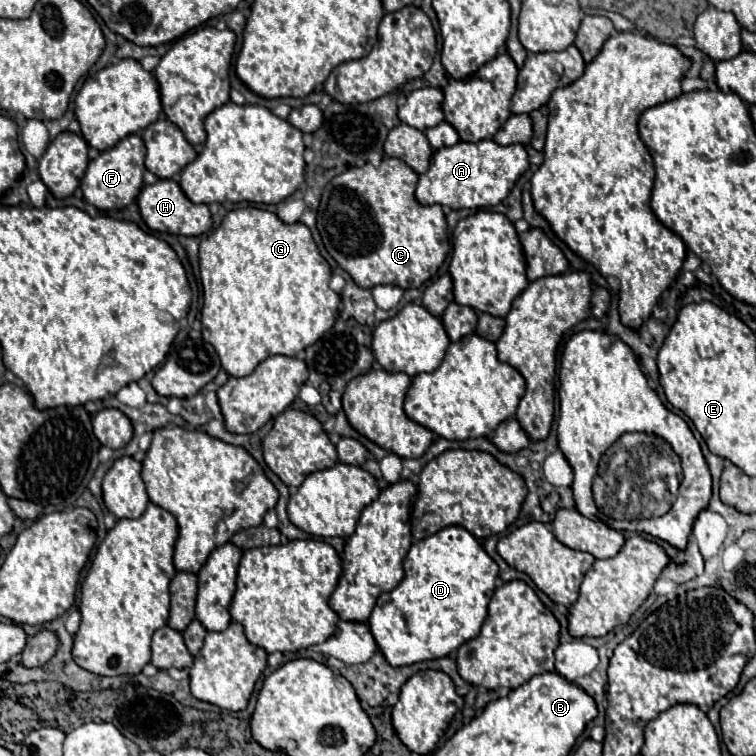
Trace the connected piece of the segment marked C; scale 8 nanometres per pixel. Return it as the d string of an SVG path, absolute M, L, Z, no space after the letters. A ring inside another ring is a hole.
M385 156L381 166L355 166L335 176L323 190L317 230L327 252L351 274L357 286L393 284L403 290L431 280L449 252L445 214L439 204L423 206L415 198L417 172L399 158Z

